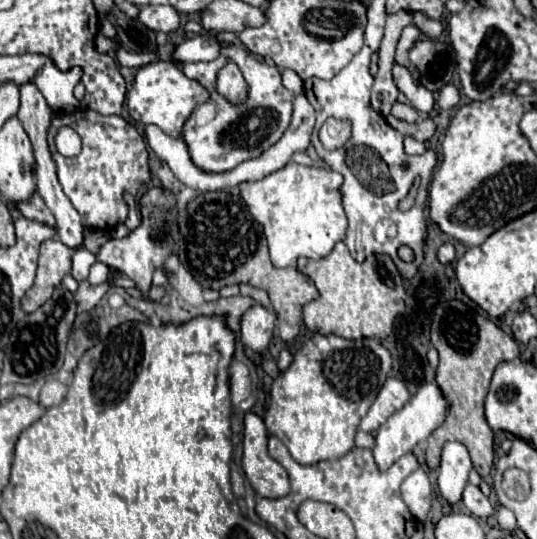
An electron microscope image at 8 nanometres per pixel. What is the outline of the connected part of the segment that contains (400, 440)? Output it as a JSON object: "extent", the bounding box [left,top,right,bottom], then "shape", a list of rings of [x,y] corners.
{"extent":[372,382,448,470],"shape":[[[436,382],[422,384],[418,388],[418,392],[398,412],[394,412],[394,416],[390,416],[390,420],[386,420],[386,424],[382,424],[382,428],[378,430],[376,446],[372,450],[378,468],[388,470],[402,454],[412,452],[412,448],[416,444],[424,442],[434,432],[434,428],[438,428],[444,422],[446,410],[448,410],[448,402],[446,402],[442,390],[438,388],[438,384]]]}

